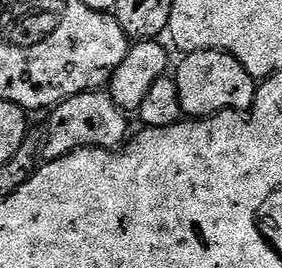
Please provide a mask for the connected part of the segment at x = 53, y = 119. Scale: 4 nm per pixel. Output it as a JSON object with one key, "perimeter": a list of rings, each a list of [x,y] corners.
{"perimeter":[[[89,90],[85,94],[76,94],[75,96],[71,96],[67,100],[63,100],[58,106],[52,107],[48,111],[49,119],[45,122],[45,150],[43,146],[43,154],[46,159],[51,158],[62,158],[63,156],[67,156],[71,152],[75,152],[76,150],[116,150],[118,148],[124,147],[127,139],[130,137],[131,129],[129,130],[129,122],[127,119],[126,111],[123,111],[119,108],[119,104],[115,104],[115,100],[109,93],[102,92],[101,90]]]}

